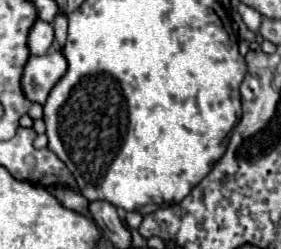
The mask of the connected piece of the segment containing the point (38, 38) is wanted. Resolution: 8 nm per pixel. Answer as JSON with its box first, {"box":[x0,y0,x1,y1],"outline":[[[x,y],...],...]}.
{"box":[28,20,54,56],"outline":[[[36,20],[36,24],[32,26],[30,34],[28,34],[28,50],[34,56],[44,56],[48,52],[48,48],[52,46],[54,40],[54,30],[48,22]]]}

